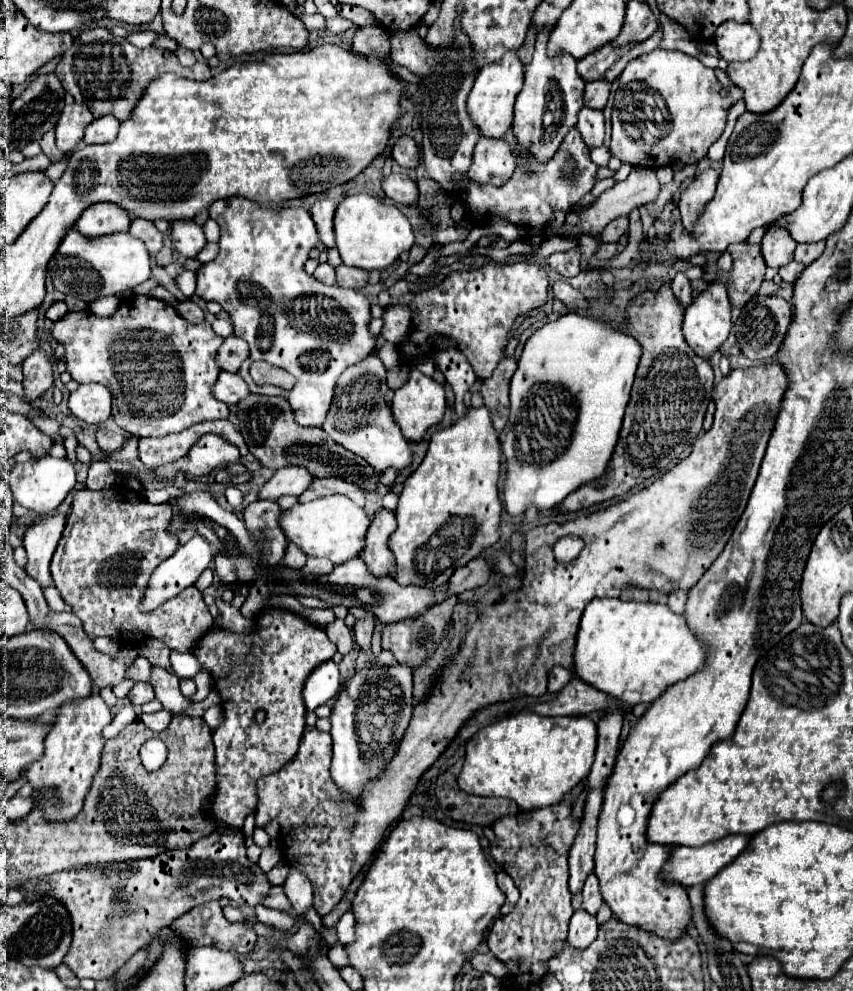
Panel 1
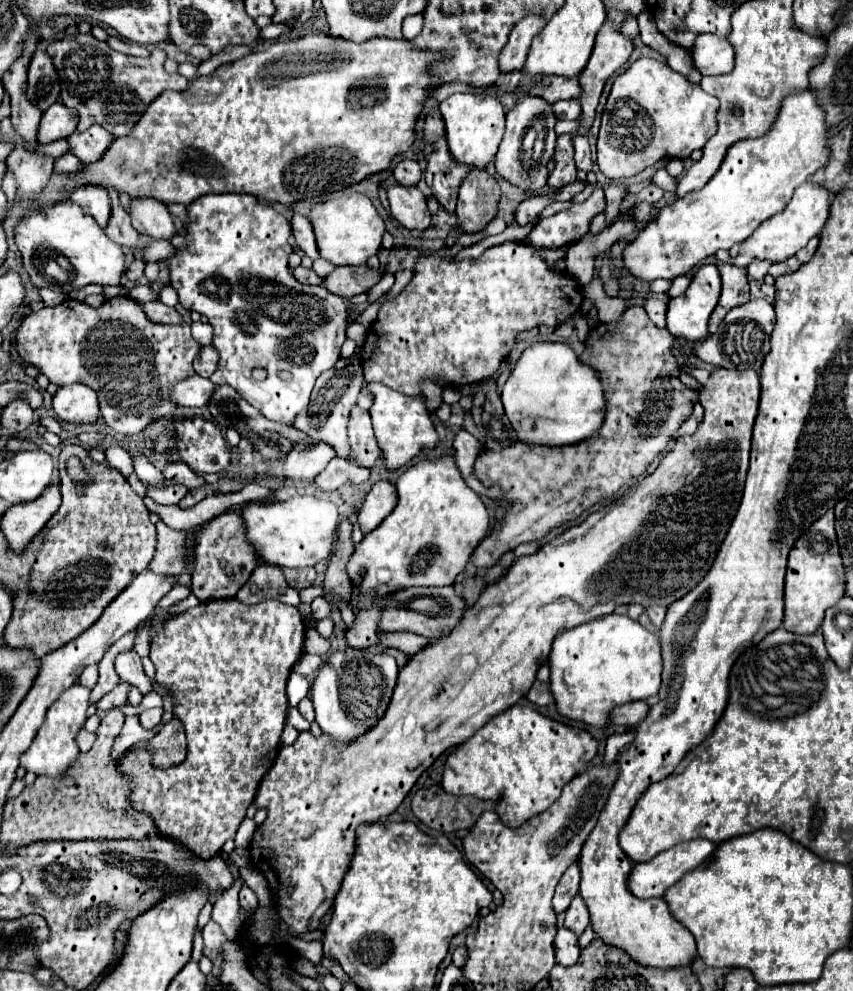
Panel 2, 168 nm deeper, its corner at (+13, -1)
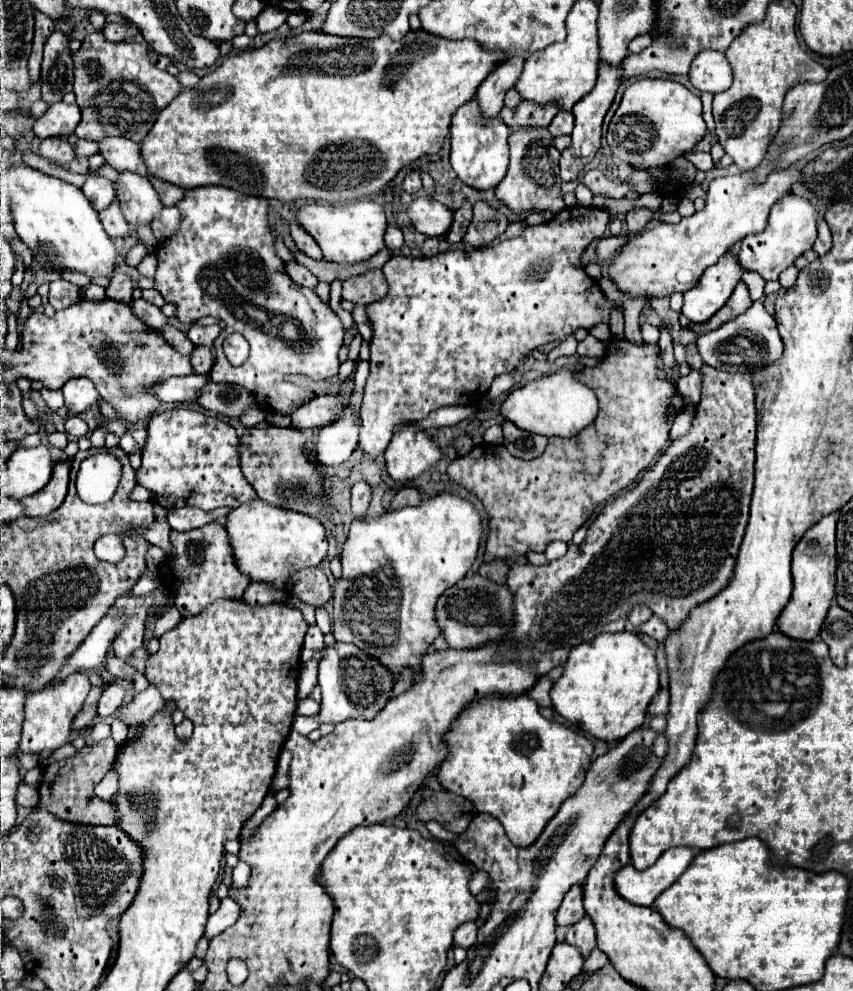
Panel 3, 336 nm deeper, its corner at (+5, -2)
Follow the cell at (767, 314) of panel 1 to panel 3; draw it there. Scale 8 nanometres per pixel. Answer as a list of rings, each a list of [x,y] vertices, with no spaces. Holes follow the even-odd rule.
[[[754,301],[754,305],[746,313],[728,321],[720,329],[700,335],[696,343],[698,343],[698,353],[706,365],[730,373],[756,373],[758,369],[764,369],[772,365],[776,359],[780,359],[784,351],[782,339],[776,329],[776,319],[766,311],[762,301]]]

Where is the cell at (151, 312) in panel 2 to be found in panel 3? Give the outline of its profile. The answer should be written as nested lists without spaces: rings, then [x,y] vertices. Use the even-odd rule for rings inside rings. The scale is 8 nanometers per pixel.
[[[136,299],[130,303],[132,305],[132,311],[136,315],[140,315],[140,319],[150,325],[150,327],[156,327],[156,331],[160,331],[164,325],[168,325],[168,317],[162,313],[160,307],[144,301],[144,299]]]

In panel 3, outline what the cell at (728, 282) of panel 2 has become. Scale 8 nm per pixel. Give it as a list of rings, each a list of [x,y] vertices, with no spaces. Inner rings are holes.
[[[740,281],[732,293],[732,297],[726,301],[726,305],[712,317],[708,319],[706,323],[700,323],[700,325],[694,325],[690,323],[690,329],[694,333],[708,333],[708,331],[714,331],[714,329],[720,329],[724,323],[728,323],[730,319],[738,317],[740,313],[744,313],[748,307],[752,305],[752,299],[750,299],[750,293],[748,293],[748,287],[744,281]]]

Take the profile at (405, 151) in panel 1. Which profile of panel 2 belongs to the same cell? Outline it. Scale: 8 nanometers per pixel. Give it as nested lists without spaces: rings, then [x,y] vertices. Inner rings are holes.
[[[402,160],[396,168],[394,168],[394,178],[398,180],[400,186],[416,186],[422,178],[422,170],[418,166],[418,162],[414,160]]]

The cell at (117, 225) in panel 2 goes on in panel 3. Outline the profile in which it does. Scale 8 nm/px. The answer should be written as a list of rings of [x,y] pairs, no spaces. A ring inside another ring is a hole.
[[[116,199],[106,211],[100,213],[100,221],[104,225],[104,229],[108,231],[110,237],[126,237],[130,235],[130,223],[124,219],[122,211],[120,211],[120,201]]]

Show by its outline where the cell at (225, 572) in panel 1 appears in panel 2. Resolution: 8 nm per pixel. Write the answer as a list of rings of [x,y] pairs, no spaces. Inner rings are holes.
[[[224,512],[196,532],[194,540],[194,572],[192,572],[192,594],[200,600],[212,598],[234,598],[236,592],[246,584],[252,570],[258,564],[254,548],[246,542],[244,522],[238,512]]]

